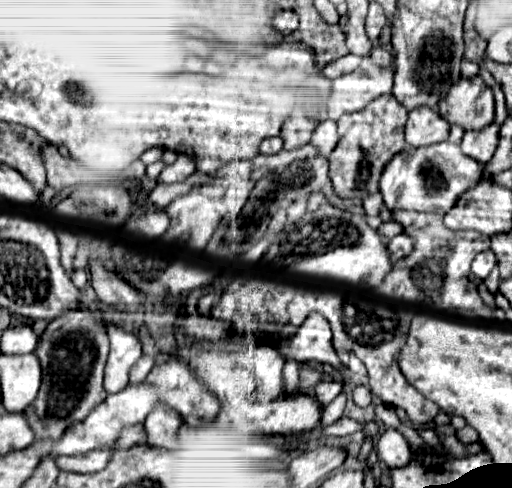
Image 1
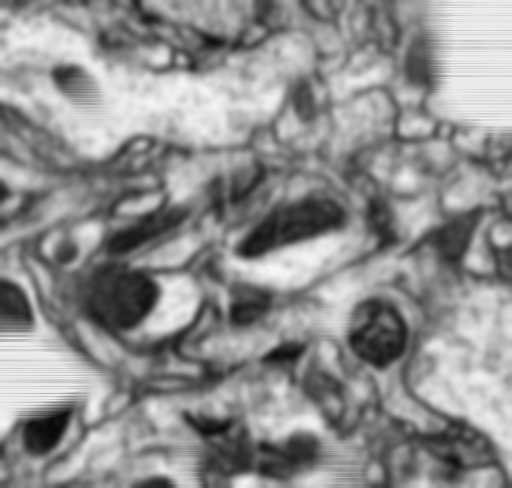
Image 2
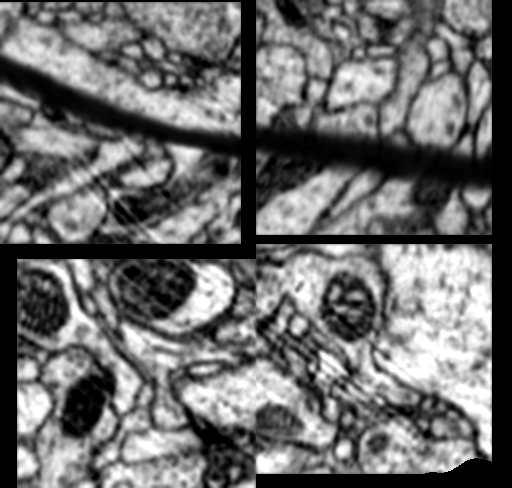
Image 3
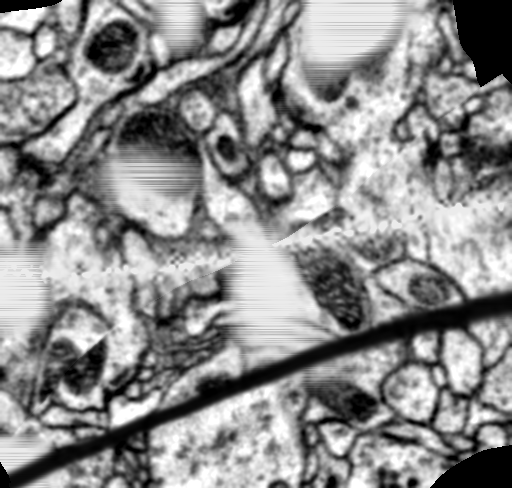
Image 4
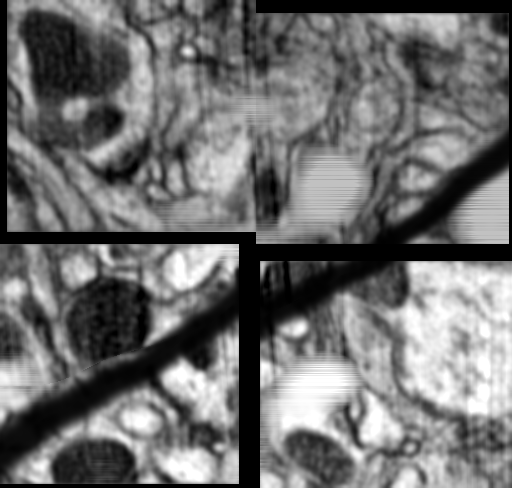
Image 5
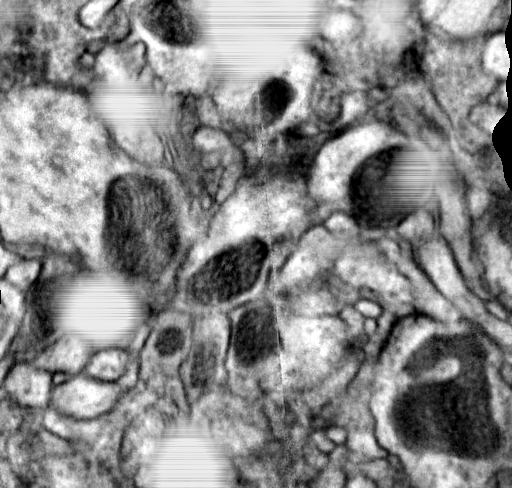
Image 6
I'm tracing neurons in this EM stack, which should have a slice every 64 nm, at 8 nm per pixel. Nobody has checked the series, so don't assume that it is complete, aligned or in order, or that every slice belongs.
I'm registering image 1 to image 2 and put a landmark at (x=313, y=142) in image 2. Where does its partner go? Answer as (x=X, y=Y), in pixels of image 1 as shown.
(x=322, y=152)

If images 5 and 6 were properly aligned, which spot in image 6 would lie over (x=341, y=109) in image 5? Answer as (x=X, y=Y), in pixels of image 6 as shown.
(x=176, y=421)

